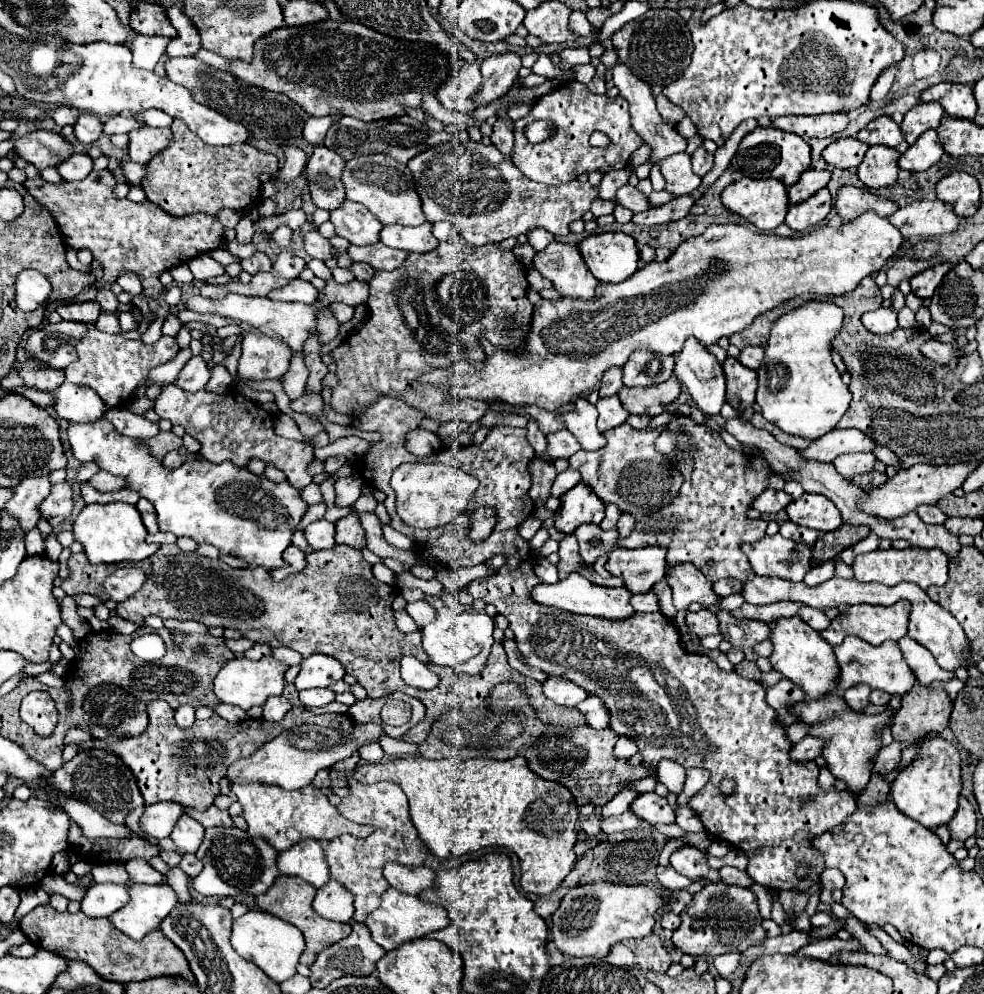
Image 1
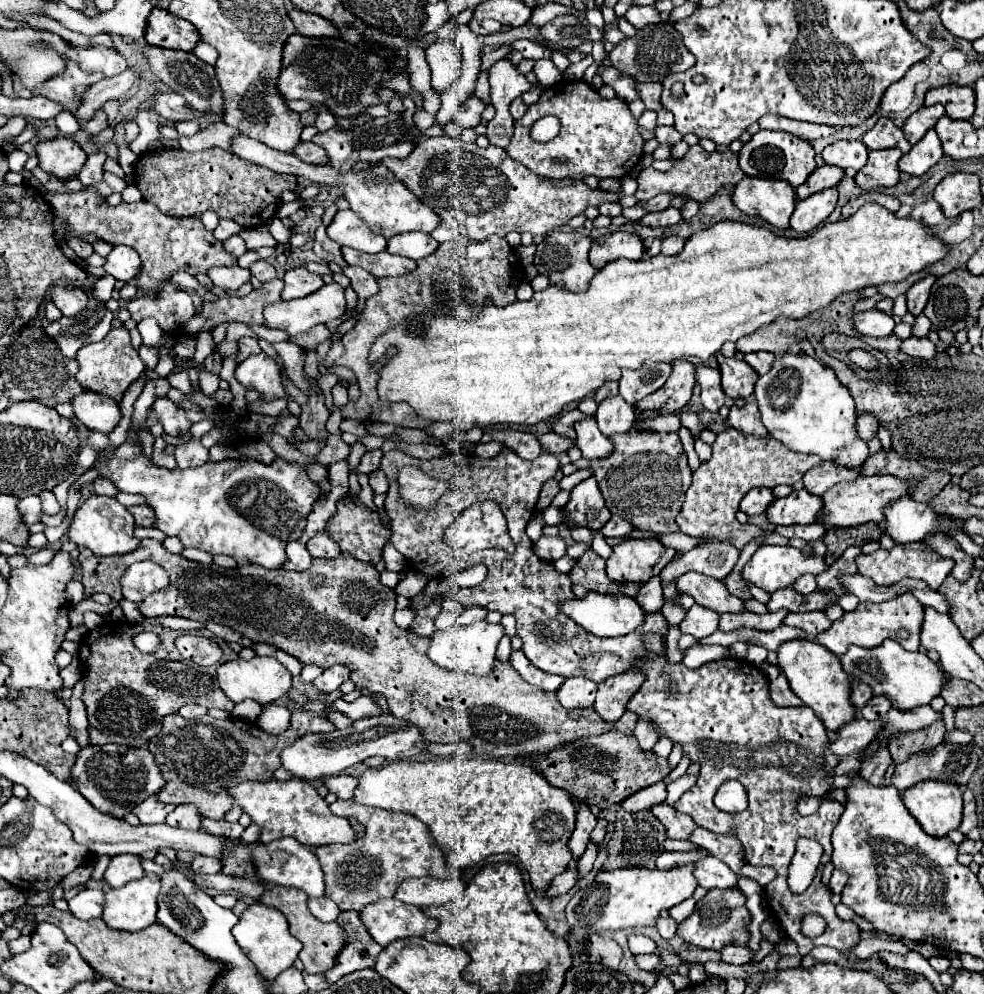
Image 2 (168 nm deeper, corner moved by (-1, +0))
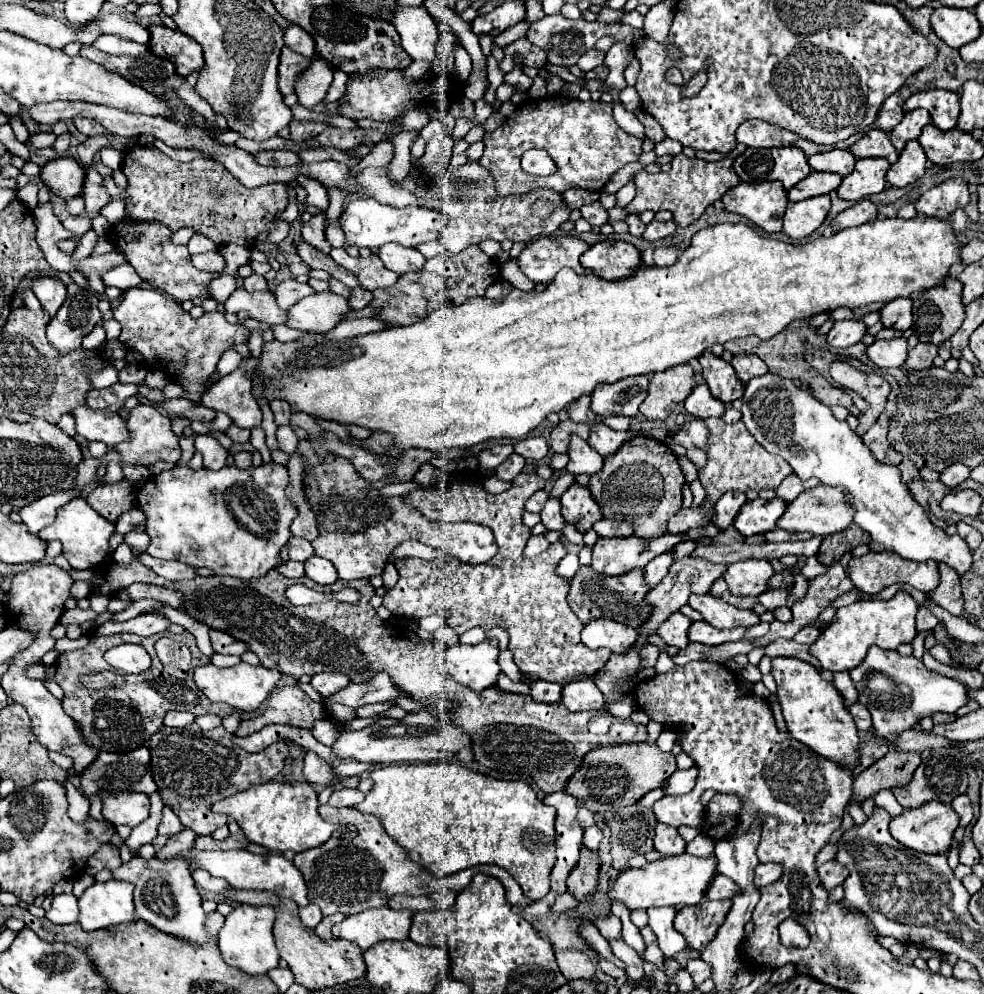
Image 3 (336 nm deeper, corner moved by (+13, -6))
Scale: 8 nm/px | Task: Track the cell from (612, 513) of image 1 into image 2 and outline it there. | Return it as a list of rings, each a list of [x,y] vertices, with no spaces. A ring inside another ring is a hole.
[[[612,515],[610,521],[602,527],[604,537],[622,537],[622,539],[626,539],[632,531],[634,531],[634,525],[630,525],[630,521],[626,521],[618,515]]]

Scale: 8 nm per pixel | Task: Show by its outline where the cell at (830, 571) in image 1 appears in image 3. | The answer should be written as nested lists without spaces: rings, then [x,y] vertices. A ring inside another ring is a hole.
[[[792,587],[768,589],[768,591],[764,591],[762,595],[758,595],[758,601],[760,601],[768,611],[772,611],[772,607],[782,607],[782,605],[786,605],[786,601],[788,601],[788,597],[790,597],[790,591],[792,591]]]

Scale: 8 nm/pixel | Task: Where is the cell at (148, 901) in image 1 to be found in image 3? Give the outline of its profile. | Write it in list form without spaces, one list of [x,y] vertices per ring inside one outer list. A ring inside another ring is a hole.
[[[110,879],[106,883],[94,883],[88,887],[78,899],[80,919],[84,931],[96,931],[110,925],[130,923],[136,919],[134,901],[132,901],[134,885],[128,881]]]

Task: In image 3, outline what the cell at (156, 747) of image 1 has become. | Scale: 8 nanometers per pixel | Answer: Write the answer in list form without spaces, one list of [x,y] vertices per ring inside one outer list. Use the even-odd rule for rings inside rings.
[[[192,723],[184,729],[164,725],[148,741],[152,757],[150,769],[164,805],[170,807],[180,817],[184,827],[192,829],[196,835],[212,835],[220,825],[226,823],[226,819],[218,817],[210,809],[214,801],[240,793],[252,785],[272,781],[282,771],[284,759],[288,757],[288,745],[284,741],[276,741],[264,751],[248,753],[234,745],[232,737],[234,735],[222,725],[204,731]]]

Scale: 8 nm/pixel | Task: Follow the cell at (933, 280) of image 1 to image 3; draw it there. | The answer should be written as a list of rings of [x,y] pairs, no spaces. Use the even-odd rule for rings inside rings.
[[[910,297],[894,299],[892,303],[886,303],[880,309],[880,315],[882,315],[884,327],[906,331],[912,327],[912,299]]]

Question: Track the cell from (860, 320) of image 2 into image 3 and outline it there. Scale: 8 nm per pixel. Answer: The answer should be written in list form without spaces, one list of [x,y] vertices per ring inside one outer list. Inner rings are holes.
[[[858,319],[836,321],[828,333],[828,343],[832,347],[850,347],[860,343],[866,333],[868,333],[868,327],[864,325],[864,321],[858,321]]]

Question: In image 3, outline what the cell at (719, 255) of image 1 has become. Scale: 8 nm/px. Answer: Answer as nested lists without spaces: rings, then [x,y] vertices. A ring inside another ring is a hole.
[[[932,217],[874,219],[874,221],[868,221],[858,227],[842,229],[842,231],[834,233],[832,237],[818,237],[816,241],[808,241],[808,243],[784,243],[784,241],[776,241],[776,239],[762,239],[754,229],[750,229],[744,223],[722,223],[722,225],[714,225],[714,227],[706,227],[702,231],[698,231],[692,237],[692,243],[684,249],[684,253],[678,257],[678,261],[672,267],[640,265],[630,277],[618,279],[618,281],[606,281],[594,273],[578,275],[576,271],[566,267],[566,269],[558,271],[556,279],[552,283],[548,283],[548,287],[542,293],[512,289],[506,297],[502,297],[498,301],[490,301],[486,297],[472,297],[462,305],[436,309],[426,319],[422,319],[414,325],[408,325],[408,327],[390,327],[384,331],[358,335],[358,337],[350,337],[350,339],[342,339],[342,341],[326,341],[322,335],[316,335],[316,333],[308,333],[302,339],[292,341],[292,343],[270,341],[270,343],[264,343],[264,351],[262,351],[260,359],[256,359],[256,357],[246,359],[246,369],[248,369],[248,375],[252,377],[254,367],[260,367],[260,371],[266,379],[264,397],[268,401],[286,399],[290,403],[292,411],[304,411],[304,413],[310,413],[312,417],[322,417],[322,419],[336,421],[336,423],[354,423],[354,425],[366,427],[370,431],[388,431],[400,449],[410,449],[410,447],[420,447],[420,449],[430,449],[430,451],[442,451],[442,449],[454,449],[454,447],[464,449],[464,447],[478,445],[486,439],[502,439],[502,437],[524,439],[550,413],[558,413],[560,409],[564,409],[578,397],[590,395],[596,389],[596,385],[614,383],[624,377],[648,375],[648,373],[664,371],[674,365],[690,363],[692,359],[698,359],[704,351],[708,351],[714,343],[726,343],[730,339],[748,337],[748,335],[756,335],[760,339],[770,339],[776,333],[780,333],[788,323],[792,323],[796,319],[808,319],[822,311],[832,311],[836,307],[864,307],[874,301],[888,303],[898,297],[910,297],[916,291],[930,289],[930,287],[942,283],[942,279],[948,275],[950,265],[956,261],[960,261],[960,251],[958,251],[956,233],[950,227],[950,219],[946,219],[946,221],[932,219]]]

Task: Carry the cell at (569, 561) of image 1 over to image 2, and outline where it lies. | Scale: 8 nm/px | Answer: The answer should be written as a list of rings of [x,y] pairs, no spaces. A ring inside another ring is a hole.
[[[588,549],[578,559],[578,565],[570,571],[570,579],[572,579],[572,591],[578,597],[584,597],[588,591],[596,591],[596,593],[622,593],[634,599],[638,595],[638,589],[642,587],[634,585],[632,581],[624,583],[610,581],[610,577],[604,571],[604,559],[596,555],[592,549]]]

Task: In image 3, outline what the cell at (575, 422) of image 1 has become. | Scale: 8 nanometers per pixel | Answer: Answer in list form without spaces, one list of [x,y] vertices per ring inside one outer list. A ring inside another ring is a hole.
[[[570,435],[570,449],[568,449],[570,461],[566,465],[566,471],[572,475],[594,475],[600,471],[604,459],[600,453],[596,453],[588,441],[584,441],[578,435]]]

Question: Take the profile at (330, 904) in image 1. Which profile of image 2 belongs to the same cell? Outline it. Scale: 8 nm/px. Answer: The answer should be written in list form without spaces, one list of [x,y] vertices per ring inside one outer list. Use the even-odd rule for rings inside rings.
[[[318,897],[318,899],[310,899],[310,911],[320,919],[320,921],[336,921],[336,917],[340,915],[340,909],[334,901],[330,901],[328,897]]]

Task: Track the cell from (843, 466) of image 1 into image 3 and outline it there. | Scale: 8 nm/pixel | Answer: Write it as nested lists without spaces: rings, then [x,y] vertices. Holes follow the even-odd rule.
[[[792,473],[792,475],[788,475],[788,479],[784,479],[784,483],[780,483],[780,487],[776,489],[776,495],[778,495],[780,499],[784,499],[786,503],[792,503],[802,491],[810,489],[812,483],[814,483],[814,481],[806,481],[806,483],[804,483],[800,477],[796,477],[796,475]]]

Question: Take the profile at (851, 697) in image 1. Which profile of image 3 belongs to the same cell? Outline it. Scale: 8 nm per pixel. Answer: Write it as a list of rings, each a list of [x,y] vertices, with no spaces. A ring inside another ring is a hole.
[[[842,671],[842,673],[834,673],[834,679],[832,683],[836,685],[836,689],[840,691],[840,695],[844,697],[844,703],[846,707],[852,707],[856,701],[858,701],[858,691],[848,675],[848,671]]]

